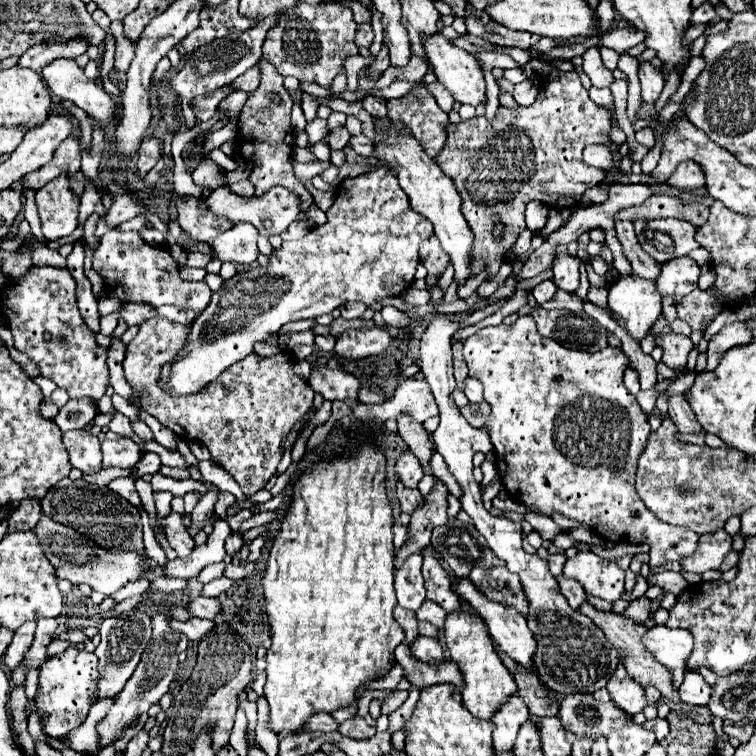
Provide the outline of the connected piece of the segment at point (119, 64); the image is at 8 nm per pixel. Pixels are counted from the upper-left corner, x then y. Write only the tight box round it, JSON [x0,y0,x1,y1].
[112,22,134,74]

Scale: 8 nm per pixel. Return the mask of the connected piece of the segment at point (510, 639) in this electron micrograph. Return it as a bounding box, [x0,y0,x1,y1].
[452,578,536,670]

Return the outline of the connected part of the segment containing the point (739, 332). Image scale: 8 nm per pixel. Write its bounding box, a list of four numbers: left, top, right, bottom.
[706,322,752,370]

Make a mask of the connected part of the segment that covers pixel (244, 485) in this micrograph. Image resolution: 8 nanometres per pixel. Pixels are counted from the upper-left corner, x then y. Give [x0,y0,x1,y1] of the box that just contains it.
[124,316,314,496]

